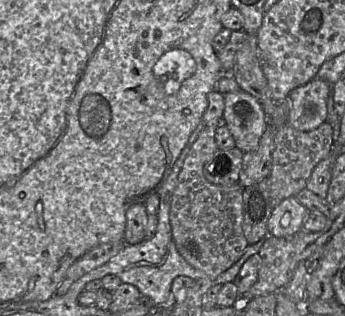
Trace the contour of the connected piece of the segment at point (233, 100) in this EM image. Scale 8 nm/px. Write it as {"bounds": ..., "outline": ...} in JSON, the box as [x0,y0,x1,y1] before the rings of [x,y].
{"bounds":[223,90,267,152],"outline":[[[243,90],[224,94],[223,121],[242,152],[254,151],[267,128],[259,101]]]}

